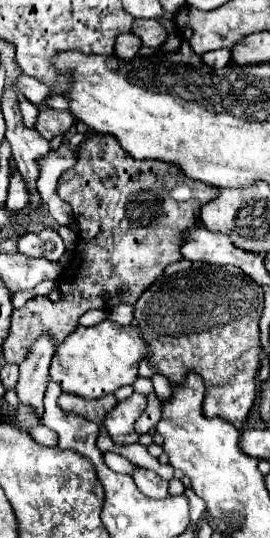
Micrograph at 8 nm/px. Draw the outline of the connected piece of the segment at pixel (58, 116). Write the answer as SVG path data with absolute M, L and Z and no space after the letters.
M45 109L39 113L37 125L35 129L47 139L51 141L53 137L65 135L75 123L75 117L69 111L55 111L55 109Z

